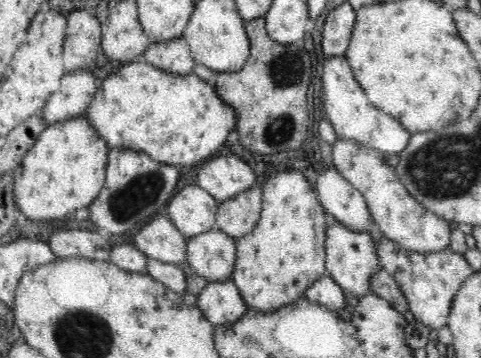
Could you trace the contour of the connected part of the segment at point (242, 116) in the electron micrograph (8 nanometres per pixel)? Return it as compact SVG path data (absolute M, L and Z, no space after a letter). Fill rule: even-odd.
M263 16L244 21L250 53L241 70L217 75L218 97L235 112L235 130L243 140L243 151L262 157L299 150L307 138L309 106L307 88L311 82L311 56L302 43L282 45L266 32Z

